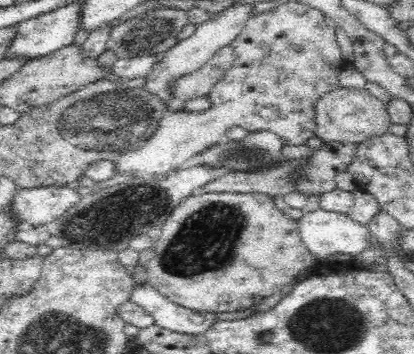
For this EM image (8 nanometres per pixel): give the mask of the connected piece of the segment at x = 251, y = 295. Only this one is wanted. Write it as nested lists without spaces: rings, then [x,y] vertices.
[[[199,191],[192,196],[185,198],[167,218],[162,225],[161,234],[155,241],[155,256],[144,266],[148,271],[148,282],[150,286],[158,290],[164,297],[174,301],[182,307],[194,309],[201,312],[220,313],[221,311],[236,311],[257,306],[262,299],[268,298],[272,293],[281,291],[284,285],[292,282],[302,272],[309,267],[315,266],[316,256],[304,245],[301,240],[299,221],[288,217],[284,211],[281,211],[274,204],[274,197],[263,195],[263,193],[236,193],[236,192],[214,192]]]

